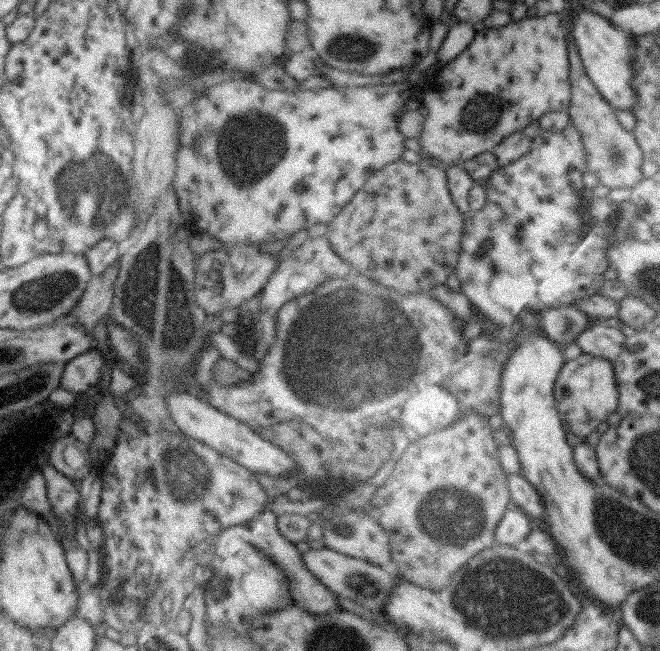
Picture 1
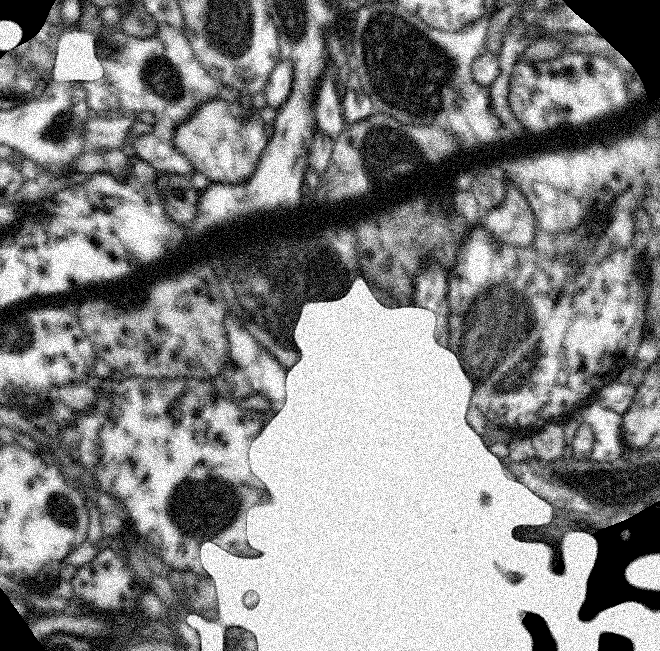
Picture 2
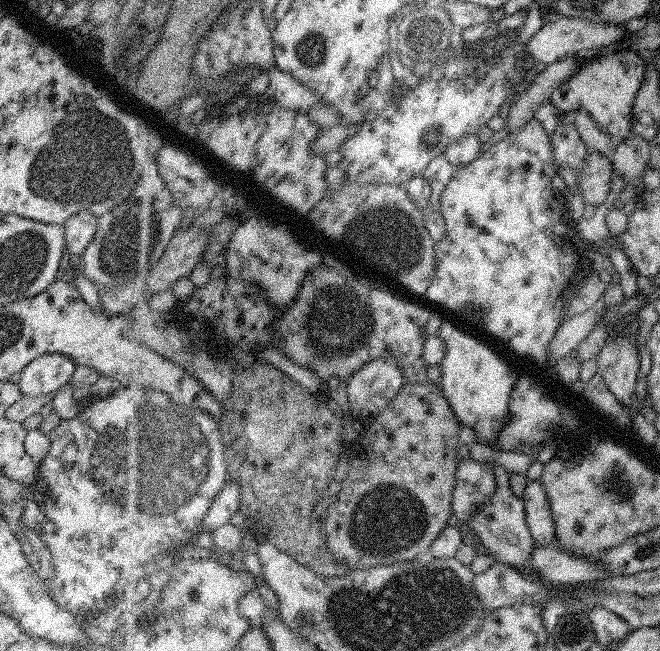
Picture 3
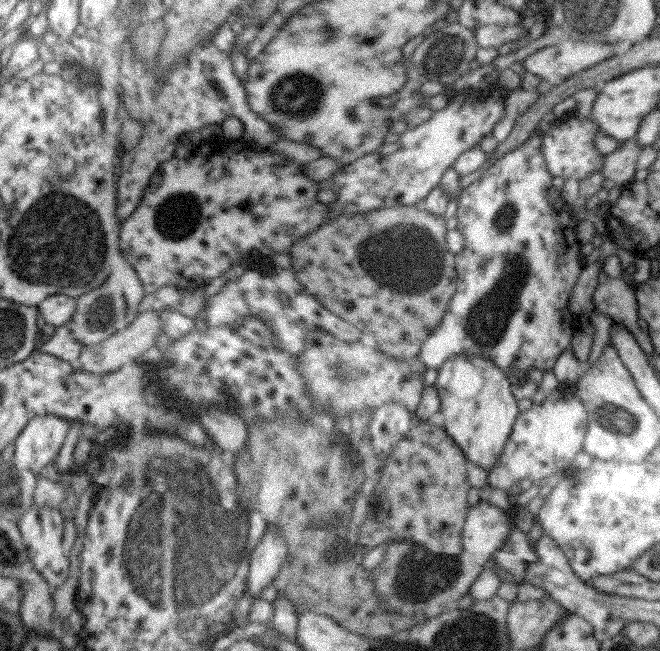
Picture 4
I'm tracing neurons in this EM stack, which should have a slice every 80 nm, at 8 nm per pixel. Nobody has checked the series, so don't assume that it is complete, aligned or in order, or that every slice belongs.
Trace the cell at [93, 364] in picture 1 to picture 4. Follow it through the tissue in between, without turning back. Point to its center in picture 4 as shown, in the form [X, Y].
[39, 441]

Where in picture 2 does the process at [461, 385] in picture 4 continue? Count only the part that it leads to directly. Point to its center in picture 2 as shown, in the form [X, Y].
[297, 3]

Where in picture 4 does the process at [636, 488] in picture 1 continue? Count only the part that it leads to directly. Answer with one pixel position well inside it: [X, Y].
[609, 515]

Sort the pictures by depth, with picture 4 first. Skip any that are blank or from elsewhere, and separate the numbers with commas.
4, 3, 2, 1

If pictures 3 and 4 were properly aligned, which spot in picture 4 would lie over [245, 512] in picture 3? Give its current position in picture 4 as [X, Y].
[281, 584]

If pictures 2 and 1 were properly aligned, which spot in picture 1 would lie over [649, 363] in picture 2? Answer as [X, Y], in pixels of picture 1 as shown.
[90, 596]

